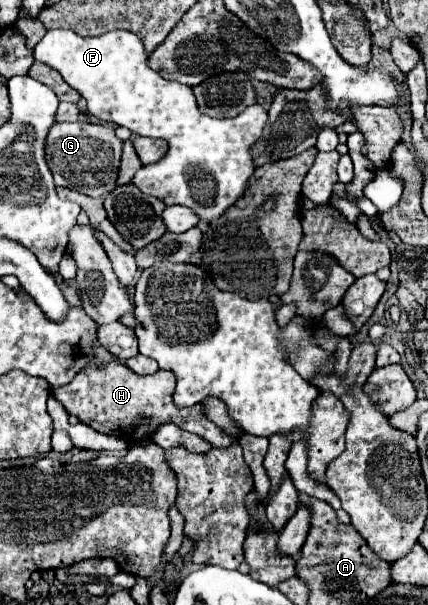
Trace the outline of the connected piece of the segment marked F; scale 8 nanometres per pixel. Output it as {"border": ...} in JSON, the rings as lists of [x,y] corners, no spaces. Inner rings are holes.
{"border":[[[51,29],[37,43],[35,59],[59,71],[61,77],[75,91],[81,93],[81,97],[87,101],[89,113],[95,115],[97,119],[105,123],[113,121],[121,127],[127,127],[135,135],[169,141],[169,153],[161,161],[141,167],[135,173],[133,183],[143,193],[155,195],[167,205],[187,205],[191,211],[195,211],[199,221],[205,223],[217,221],[239,197],[243,197],[247,189],[247,181],[255,171],[251,147],[261,139],[263,129],[267,125],[267,111],[259,103],[247,107],[243,113],[239,113],[233,119],[211,119],[209,115],[199,113],[193,91],[187,89],[187,85],[177,81],[167,81],[159,73],[155,73],[147,65],[147,53],[143,41],[135,33],[129,33],[125,29],[115,29],[99,37],[81,37],[71,29]]]}

